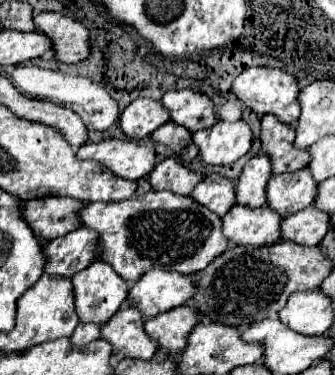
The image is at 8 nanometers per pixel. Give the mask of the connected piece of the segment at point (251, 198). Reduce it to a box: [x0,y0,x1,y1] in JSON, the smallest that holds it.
[237,154,271,208]

